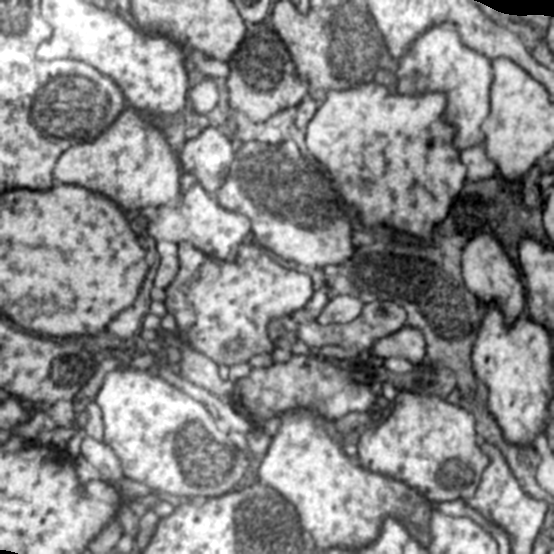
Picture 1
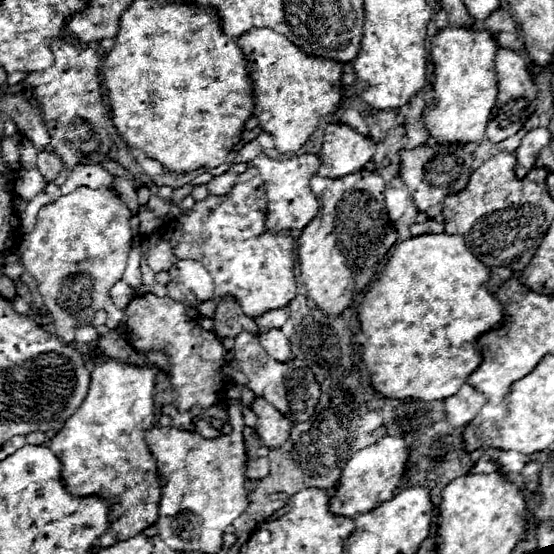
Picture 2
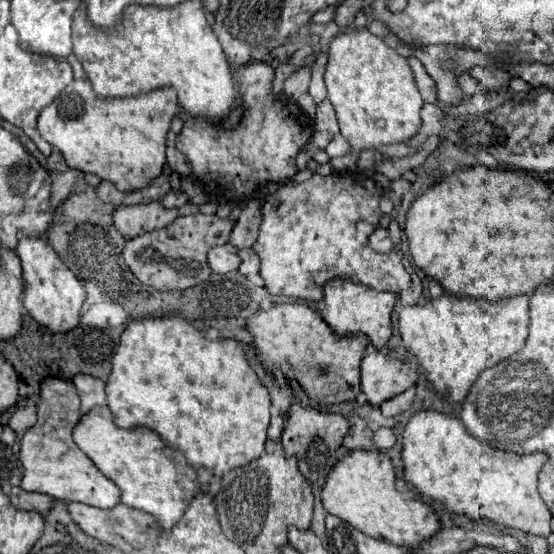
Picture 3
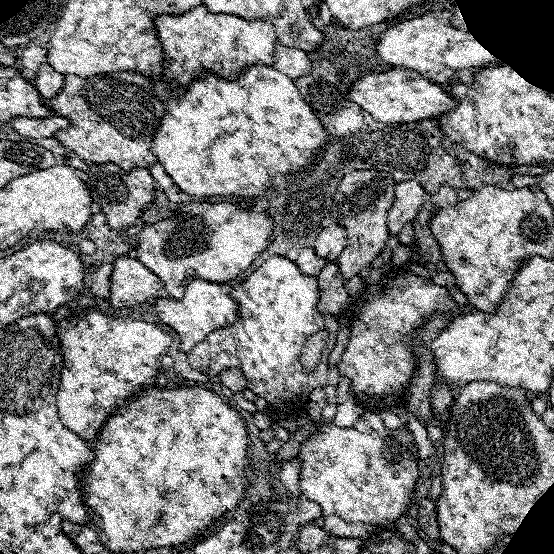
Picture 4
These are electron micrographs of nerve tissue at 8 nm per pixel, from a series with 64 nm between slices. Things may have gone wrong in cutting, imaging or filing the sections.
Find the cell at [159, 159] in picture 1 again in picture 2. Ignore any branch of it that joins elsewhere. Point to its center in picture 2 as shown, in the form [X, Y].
[292, 90]

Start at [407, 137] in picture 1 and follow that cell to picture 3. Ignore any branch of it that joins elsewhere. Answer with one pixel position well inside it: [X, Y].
[198, 395]

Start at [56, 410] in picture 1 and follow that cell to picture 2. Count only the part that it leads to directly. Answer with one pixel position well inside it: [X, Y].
[50, 164]

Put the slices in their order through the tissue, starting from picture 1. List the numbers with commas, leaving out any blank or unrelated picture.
1, 2, 4, 3

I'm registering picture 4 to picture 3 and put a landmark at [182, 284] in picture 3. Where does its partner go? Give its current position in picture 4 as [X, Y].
[335, 195]

